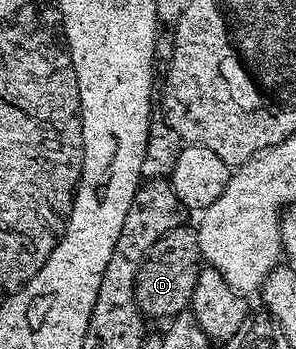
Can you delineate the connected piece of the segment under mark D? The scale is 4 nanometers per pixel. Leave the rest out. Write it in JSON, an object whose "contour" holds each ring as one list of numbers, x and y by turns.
{"contour":[[179,223,167,235,160,237,141,260,137,279,133,282,133,299,146,318,172,319,186,312,192,303,192,292,203,266,196,228]]}

